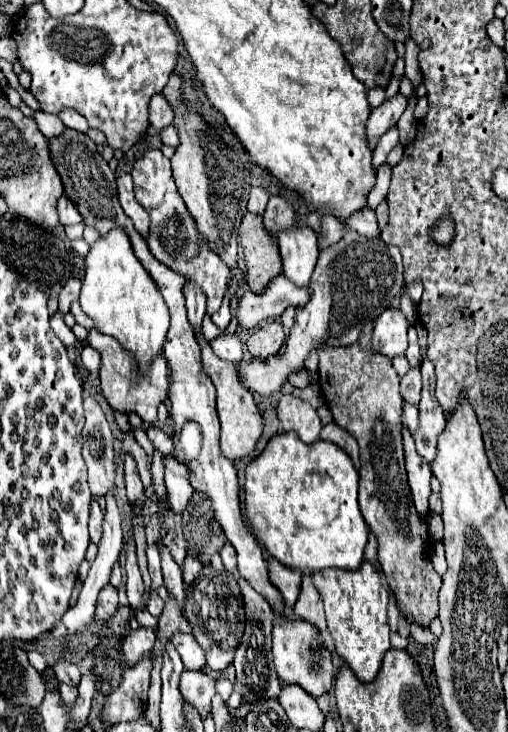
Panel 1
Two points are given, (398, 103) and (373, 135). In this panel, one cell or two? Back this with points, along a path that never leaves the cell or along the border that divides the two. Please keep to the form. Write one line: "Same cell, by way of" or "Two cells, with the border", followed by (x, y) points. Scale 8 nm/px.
Same cell, by way of (388, 111)

